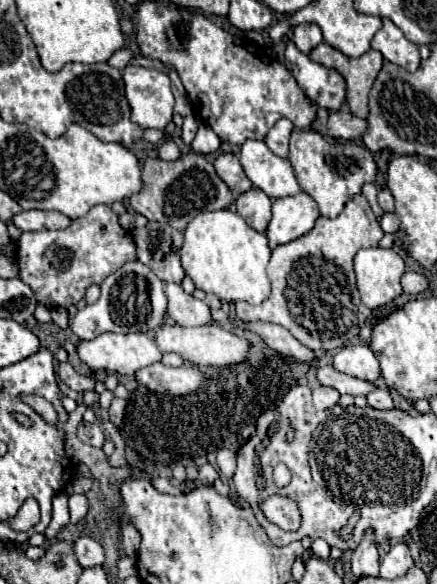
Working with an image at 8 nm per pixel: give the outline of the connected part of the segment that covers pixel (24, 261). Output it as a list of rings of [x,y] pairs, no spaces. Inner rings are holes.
[[[96,205],[84,217],[72,219],[66,229],[22,233],[16,241],[16,261],[20,279],[32,287],[38,303],[46,307],[72,307],[90,285],[100,285],[126,261],[136,261],[136,245],[132,235],[122,229],[118,215],[108,205]]]

